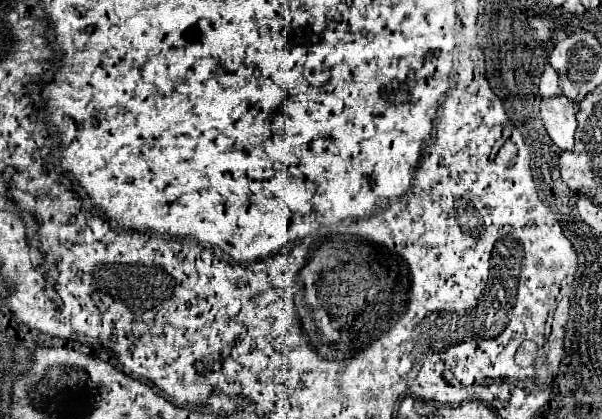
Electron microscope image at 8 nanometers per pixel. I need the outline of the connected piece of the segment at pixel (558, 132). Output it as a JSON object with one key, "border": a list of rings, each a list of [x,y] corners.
{"border":[[[566,96],[542,100],[542,104],[540,104],[542,122],[544,122],[550,138],[554,138],[554,142],[558,146],[562,146],[564,150],[574,146],[574,132],[578,126],[576,112],[578,112],[578,104]]]}

